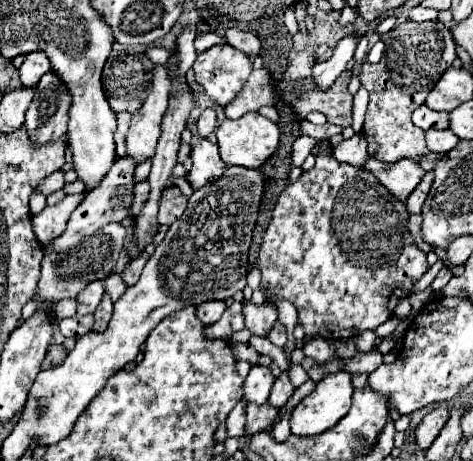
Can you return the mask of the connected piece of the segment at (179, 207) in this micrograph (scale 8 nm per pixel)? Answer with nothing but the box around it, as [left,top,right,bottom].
[159,186,187,226]

